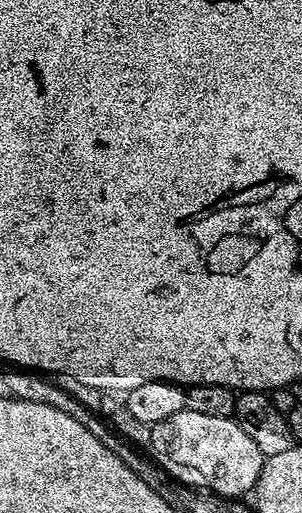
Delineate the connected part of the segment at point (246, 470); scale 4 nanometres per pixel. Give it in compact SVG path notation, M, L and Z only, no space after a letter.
M187 410L152 424L149 428L149 447L162 464L174 463L177 467L186 467L203 486L214 491L214 496L248 496L266 461L266 456L259 453L255 441L251 441L251 437L247 437L247 433L239 429L236 419L211 417Z

